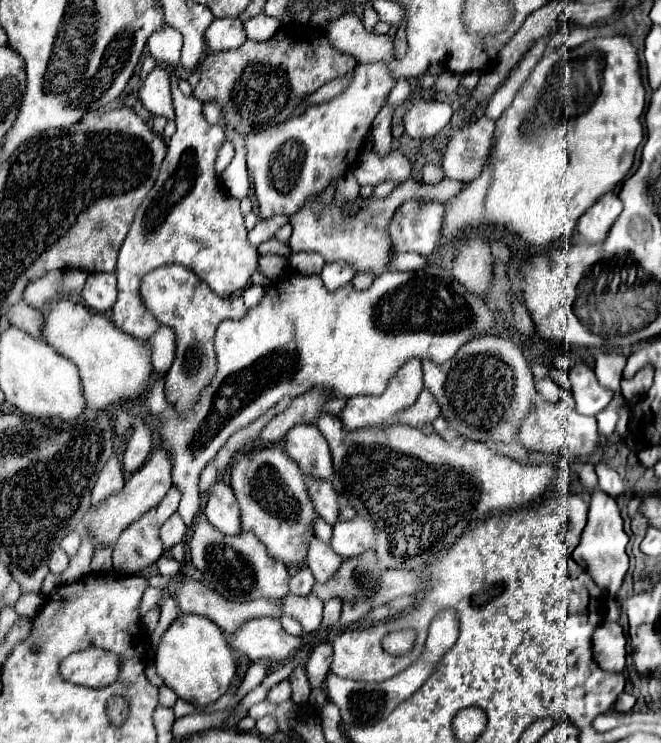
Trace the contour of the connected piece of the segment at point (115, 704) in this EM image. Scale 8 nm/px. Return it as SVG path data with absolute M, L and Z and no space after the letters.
M114 698L108 702L108 716L114 724L120 724L128 712L128 704L124 698Z

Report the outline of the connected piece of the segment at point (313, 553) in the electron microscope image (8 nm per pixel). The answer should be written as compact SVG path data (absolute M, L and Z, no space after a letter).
M316 536L308 540L306 566L312 570L316 582L326 582L338 570L340 562L342 558L326 542L320 542L320 538Z

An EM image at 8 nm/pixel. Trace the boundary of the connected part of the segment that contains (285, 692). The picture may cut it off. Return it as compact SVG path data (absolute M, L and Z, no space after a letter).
M284 680L284 682L280 682L280 684L276 684L276 686L270 688L266 700L268 700L268 702L274 702L274 704L282 704L282 702L290 700L290 694L292 694L292 692L290 692L290 682Z

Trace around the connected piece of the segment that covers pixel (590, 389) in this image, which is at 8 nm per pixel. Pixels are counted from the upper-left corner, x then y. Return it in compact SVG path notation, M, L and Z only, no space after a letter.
M574 362L568 368L568 378L572 384L572 396L576 402L576 412L584 416L596 416L600 410L612 402L612 390L598 384L594 370L584 362Z

